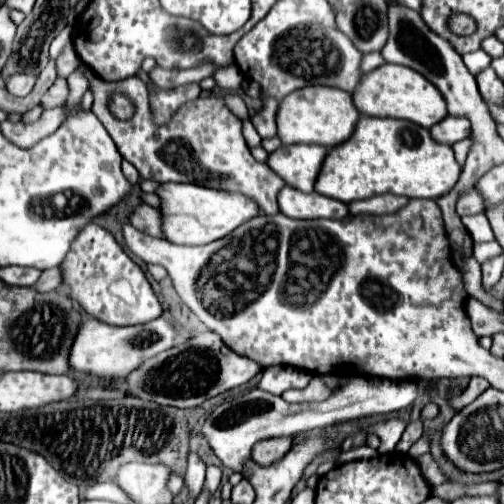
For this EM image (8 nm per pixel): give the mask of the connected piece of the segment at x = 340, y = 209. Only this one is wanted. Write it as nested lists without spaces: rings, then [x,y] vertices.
[[[284,186],[280,190],[278,206],[282,214],[290,218],[302,218],[302,220],[312,220],[312,218],[342,220],[348,216],[348,206],[344,202],[322,196],[318,192],[306,194],[292,186]]]

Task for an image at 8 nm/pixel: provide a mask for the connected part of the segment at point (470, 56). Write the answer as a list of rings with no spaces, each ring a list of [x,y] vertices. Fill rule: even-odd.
[[[476,50],[476,52],[464,54],[462,60],[464,60],[466,68],[468,68],[472,74],[478,74],[480,70],[484,70],[484,68],[490,66],[490,60],[492,60],[492,58],[490,58],[484,50]]]

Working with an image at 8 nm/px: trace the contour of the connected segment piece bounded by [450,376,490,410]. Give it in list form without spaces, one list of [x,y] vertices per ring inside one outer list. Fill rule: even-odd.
[[[474,376],[471,378],[467,389],[458,396],[450,400],[450,408],[452,410],[461,410],[471,402],[473,402],[484,390],[490,387],[489,382],[482,378]]]

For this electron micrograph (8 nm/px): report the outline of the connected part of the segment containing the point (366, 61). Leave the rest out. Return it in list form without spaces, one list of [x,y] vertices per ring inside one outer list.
[[[370,52],[370,54],[366,54],[364,58],[362,58],[362,70],[364,72],[372,72],[372,70],[376,70],[380,64],[384,64],[386,60],[382,58],[382,54],[380,52]]]

